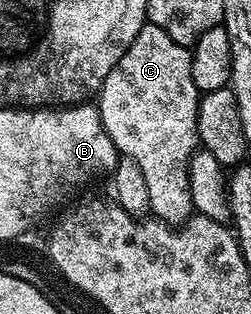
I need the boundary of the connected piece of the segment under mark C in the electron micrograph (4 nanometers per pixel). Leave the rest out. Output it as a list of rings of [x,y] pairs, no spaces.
[[[149,21],[136,33],[136,41],[128,45],[124,57],[116,61],[116,69],[104,77],[104,85],[96,96],[96,106],[100,121],[112,137],[119,156],[126,156],[136,161],[144,173],[148,185],[149,210],[163,223],[181,225],[190,218],[194,211],[192,197],[188,189],[188,165],[200,144],[197,133],[197,109],[200,92],[192,81],[191,48],[180,45]]]

